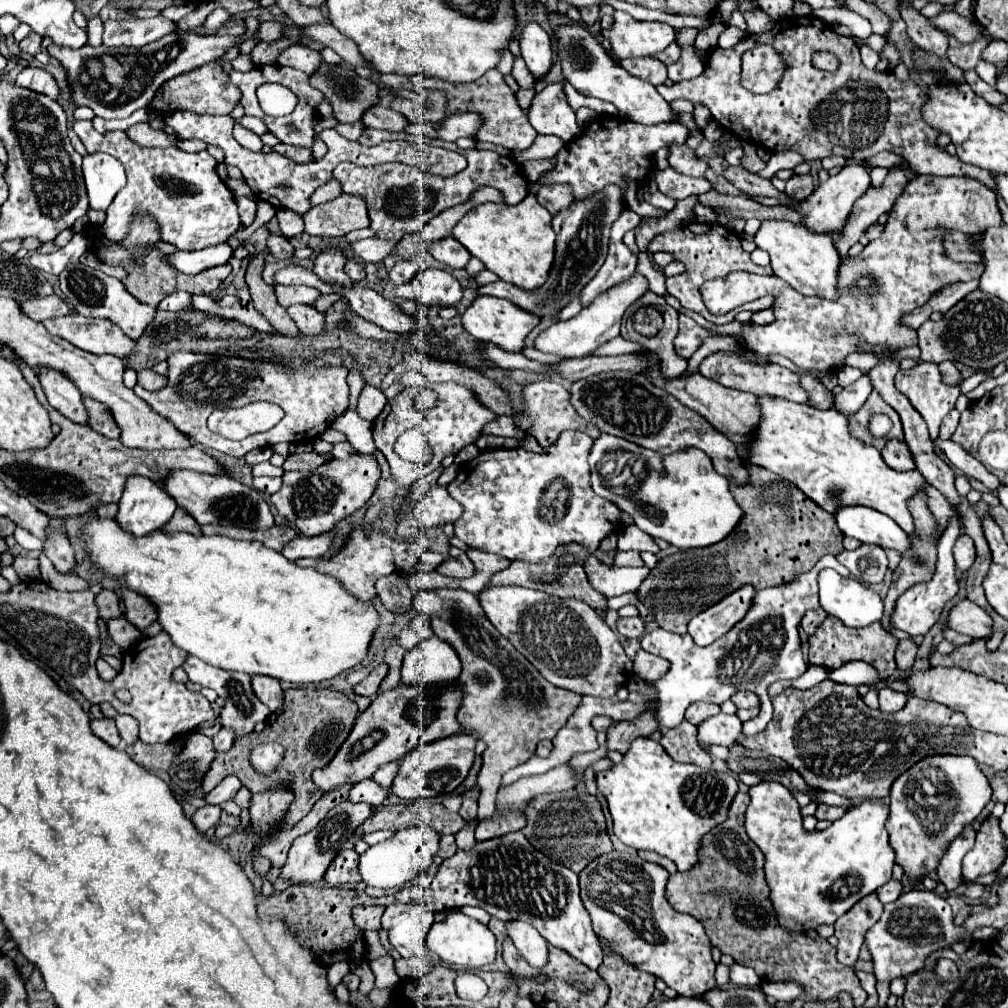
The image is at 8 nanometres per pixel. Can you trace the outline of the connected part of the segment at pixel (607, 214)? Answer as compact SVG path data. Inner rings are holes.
M606 185L604 189L592 193L590 197L574 201L570 207L562 209L552 219L552 229L556 233L556 259L554 259L554 267L550 269L548 281L538 291L526 293L510 283L494 281L488 285L480 285L476 289L476 295L506 297L512 303L516 303L518 307L522 307L538 317L548 317L548 315L558 313L586 287L586 283L590 283L594 279L594 275L602 267L606 253L608 253L612 223L620 217L622 209L624 209L622 189L618 185Z

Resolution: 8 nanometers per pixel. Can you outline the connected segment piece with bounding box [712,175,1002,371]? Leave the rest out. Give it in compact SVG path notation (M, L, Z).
M918 175L912 179L904 193L896 199L890 219L886 223L884 233L870 241L864 251L856 257L842 259L840 267L840 281L838 301L826 301L822 297L806 297L782 279L768 277L768 275L754 275L754 273L730 273L720 279L712 281L726 281L736 283L736 295L774 295L774 315L776 321L772 325L756 325L752 321L746 321L742 331L736 335L738 343L742 337L742 345L750 351L756 351L758 355L784 355L790 361L794 361L802 369L818 369L818 371L834 371L842 365L842 359L848 353L856 353L858 341L868 341L882 349L902 349L918 344L917 332L910 327L900 325L902 313L908 313L922 303L926 303L936 291L940 291L946 285L958 283L958 281L970 281L982 275L982 265L974 263L956 263L950 257L946 257L944 251L944 235L950 229L956 229L964 235L976 237L984 235L988 227L1002 225L1002 215L998 211L994 193L988 187L982 187L982 183L976 183L970 177L950 177L950 179L938 179L934 175Z

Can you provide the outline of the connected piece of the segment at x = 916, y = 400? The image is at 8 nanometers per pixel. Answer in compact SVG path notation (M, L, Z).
M922 363L908 371L898 371L896 389L906 395L912 407L922 415L932 439L938 437L942 419L954 409L960 395L960 385L950 387L942 383L936 363Z

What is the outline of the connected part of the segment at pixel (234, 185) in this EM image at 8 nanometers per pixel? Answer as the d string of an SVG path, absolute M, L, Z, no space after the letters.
M228 177L228 179L226 179L226 185L228 185L228 189L230 189L234 195L244 195L244 197L250 197L252 201L258 201L258 197L252 193L252 189L246 185L244 179L232 179L232 177Z

